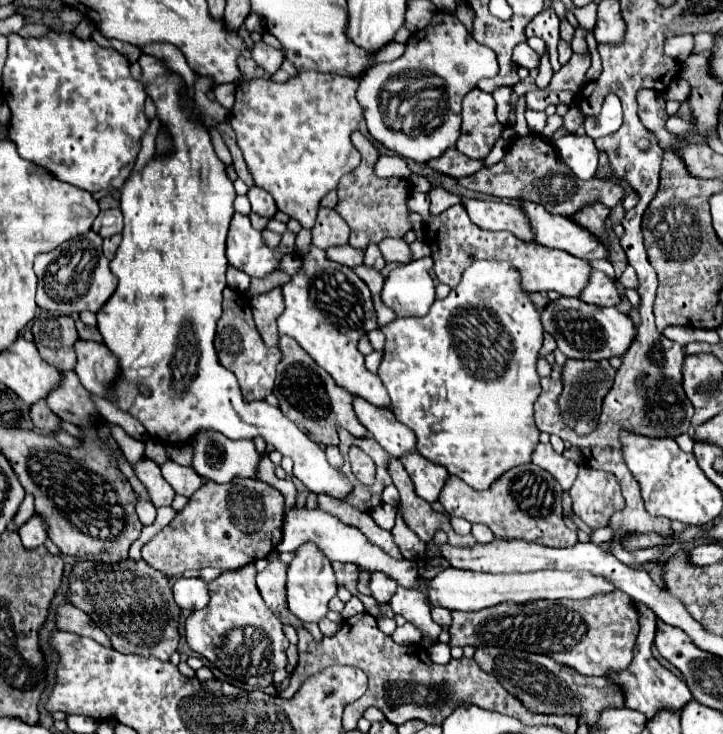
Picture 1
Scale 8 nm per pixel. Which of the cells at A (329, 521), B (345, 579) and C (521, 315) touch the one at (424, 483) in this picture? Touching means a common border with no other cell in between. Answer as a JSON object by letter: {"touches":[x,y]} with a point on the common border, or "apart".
{"A":"apart","B":"apart","C":{"touches":[433,462]}}

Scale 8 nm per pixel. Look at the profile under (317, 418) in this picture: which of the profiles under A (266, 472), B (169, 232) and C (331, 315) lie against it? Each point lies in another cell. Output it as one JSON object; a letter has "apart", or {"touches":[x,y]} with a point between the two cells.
{"A":"apart","B":{"touches":[297,426]},"C":{"touches":[317,364]}}

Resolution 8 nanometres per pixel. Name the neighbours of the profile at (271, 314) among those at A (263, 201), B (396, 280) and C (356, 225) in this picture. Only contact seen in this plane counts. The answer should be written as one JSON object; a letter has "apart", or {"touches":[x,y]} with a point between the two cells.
{"A":"apart","B":"apart","C":"apart"}

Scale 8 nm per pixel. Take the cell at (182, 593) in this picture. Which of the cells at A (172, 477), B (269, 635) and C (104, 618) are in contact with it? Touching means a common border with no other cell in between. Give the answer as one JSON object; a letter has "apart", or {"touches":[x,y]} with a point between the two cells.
{"A":"apart","B":{"touches":[207,602]},"C":{"touches":[173,596]}}

